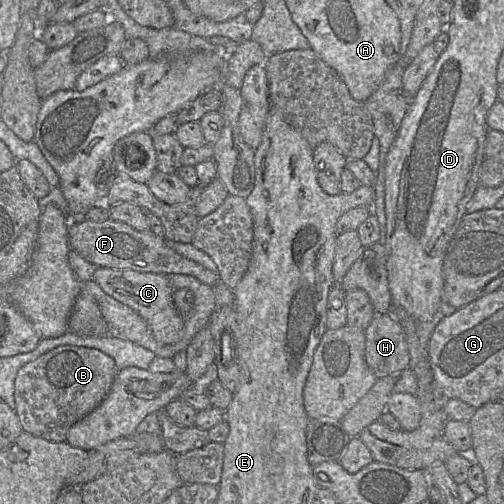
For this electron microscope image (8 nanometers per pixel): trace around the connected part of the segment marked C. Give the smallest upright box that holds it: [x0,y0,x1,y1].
[93,267,184,345]

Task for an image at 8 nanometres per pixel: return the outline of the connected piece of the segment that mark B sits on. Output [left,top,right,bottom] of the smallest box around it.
[14,345,118,442]

